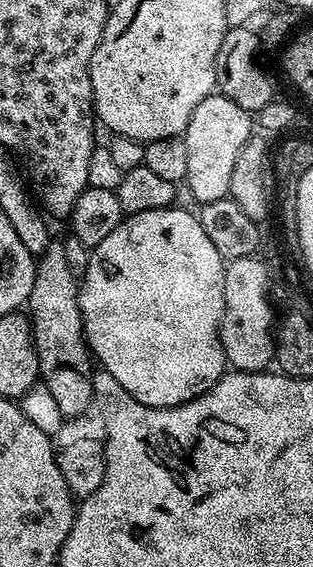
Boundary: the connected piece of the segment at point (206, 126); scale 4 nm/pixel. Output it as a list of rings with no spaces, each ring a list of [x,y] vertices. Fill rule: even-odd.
[[[211,93],[201,101],[199,108],[195,108],[183,137],[187,144],[187,176],[184,185],[189,186],[197,204],[219,200],[228,195],[231,172],[235,169],[239,148],[247,144],[249,135],[254,130],[255,122],[250,111],[239,108],[239,104],[235,104],[235,100],[226,94]]]

